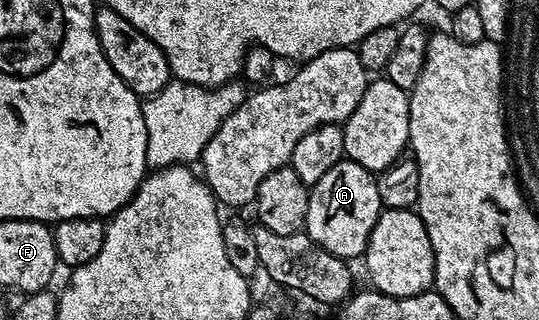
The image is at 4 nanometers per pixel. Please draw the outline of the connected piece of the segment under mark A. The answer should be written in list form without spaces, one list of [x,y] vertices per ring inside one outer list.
[[[345,158],[334,166],[330,166],[330,170],[326,170],[326,174],[322,174],[322,178],[318,178],[318,182],[311,185],[304,231],[310,238],[314,238],[314,242],[318,242],[318,246],[322,246],[330,254],[352,262],[355,261],[355,256],[356,259],[363,257],[364,251],[368,248],[370,234],[374,230],[374,222],[378,222],[381,211],[382,205],[378,198],[376,176],[362,166],[358,166],[358,162]]]

